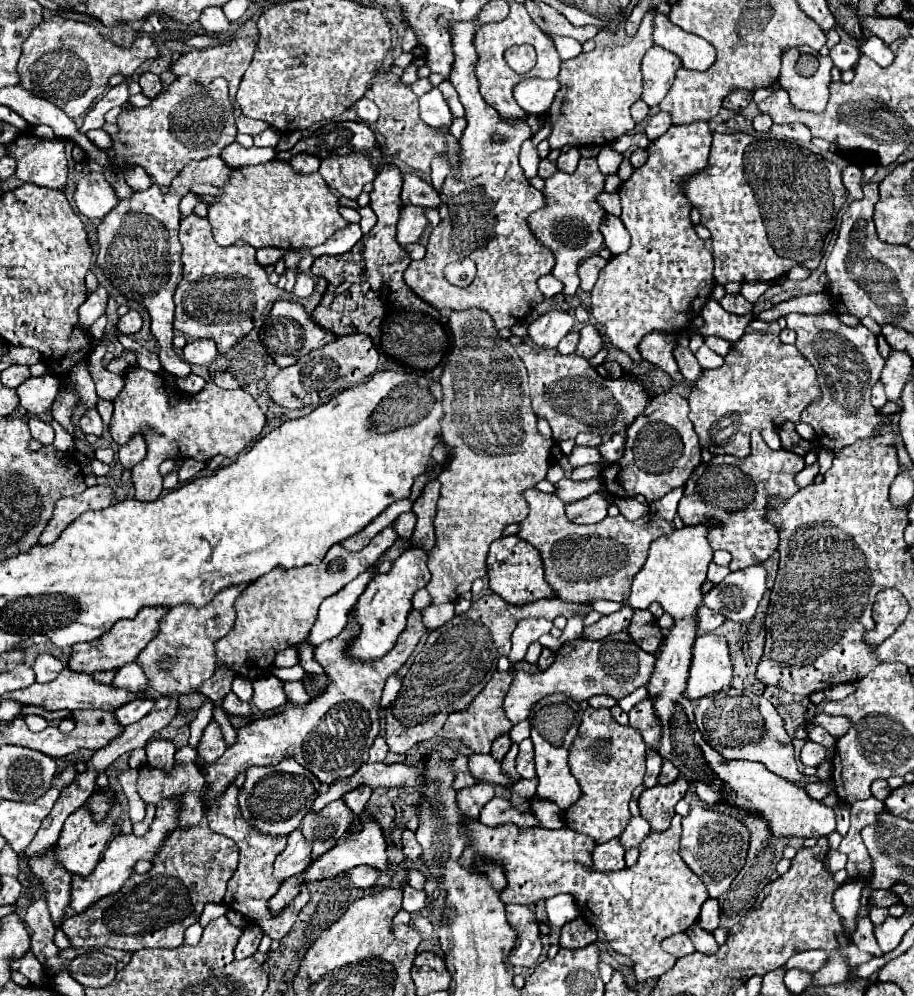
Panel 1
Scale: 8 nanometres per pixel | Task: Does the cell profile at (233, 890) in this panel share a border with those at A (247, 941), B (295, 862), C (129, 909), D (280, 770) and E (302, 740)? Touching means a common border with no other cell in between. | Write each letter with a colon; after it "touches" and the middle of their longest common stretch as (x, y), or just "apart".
A: touches (258, 926)
B: touches (275, 859)
C: touches (238, 854)
D: touches (251, 823)
E: touches (220, 792)

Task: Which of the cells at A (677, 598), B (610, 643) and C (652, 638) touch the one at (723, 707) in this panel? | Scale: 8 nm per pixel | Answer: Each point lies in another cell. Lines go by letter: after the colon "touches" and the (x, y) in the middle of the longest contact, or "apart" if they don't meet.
A: touches (737, 759)
B: apart
C: apart

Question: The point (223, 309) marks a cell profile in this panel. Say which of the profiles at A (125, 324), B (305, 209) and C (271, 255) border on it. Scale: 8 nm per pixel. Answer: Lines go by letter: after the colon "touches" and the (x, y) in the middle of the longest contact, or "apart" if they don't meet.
A: apart
B: touches (230, 244)
C: touches (257, 260)

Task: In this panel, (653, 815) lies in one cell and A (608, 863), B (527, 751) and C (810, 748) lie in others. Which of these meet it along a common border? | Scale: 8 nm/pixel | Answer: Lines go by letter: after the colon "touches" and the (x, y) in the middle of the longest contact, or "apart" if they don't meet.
A: apart
B: apart
C: apart

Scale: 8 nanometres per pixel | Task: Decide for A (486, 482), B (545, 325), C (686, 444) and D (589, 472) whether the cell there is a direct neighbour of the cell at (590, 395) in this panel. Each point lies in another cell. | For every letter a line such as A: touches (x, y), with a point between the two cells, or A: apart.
A: touches (527, 376)
B: touches (538, 346)
C: touches (638, 414)
D: apart

